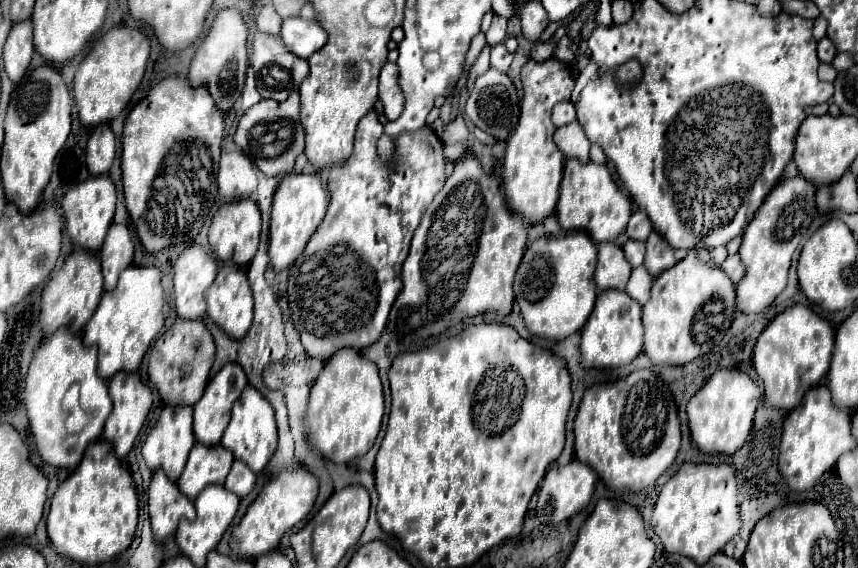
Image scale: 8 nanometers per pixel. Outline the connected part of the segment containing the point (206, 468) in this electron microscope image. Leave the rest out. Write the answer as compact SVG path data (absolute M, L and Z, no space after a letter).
M195 444L191 454L189 454L189 460L187 460L183 474L177 480L179 490L187 498L195 500L197 494L205 486L225 482L233 460L235 460L233 454L227 448L223 448L221 444L217 444L217 446Z

